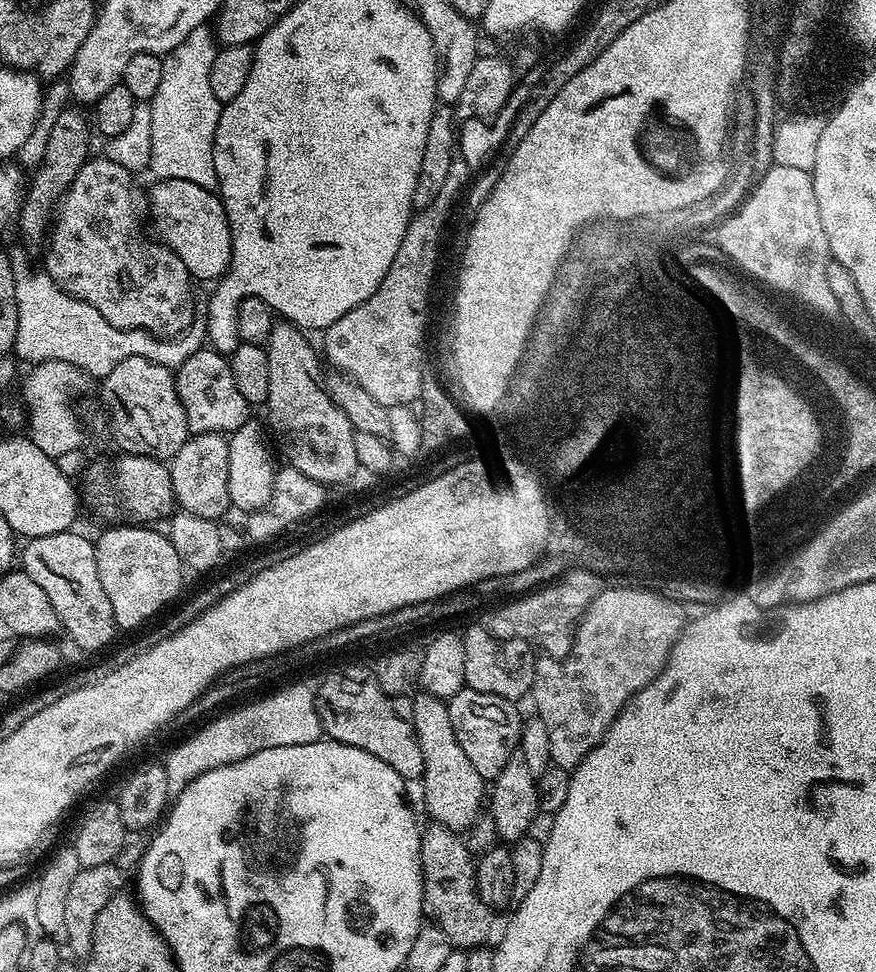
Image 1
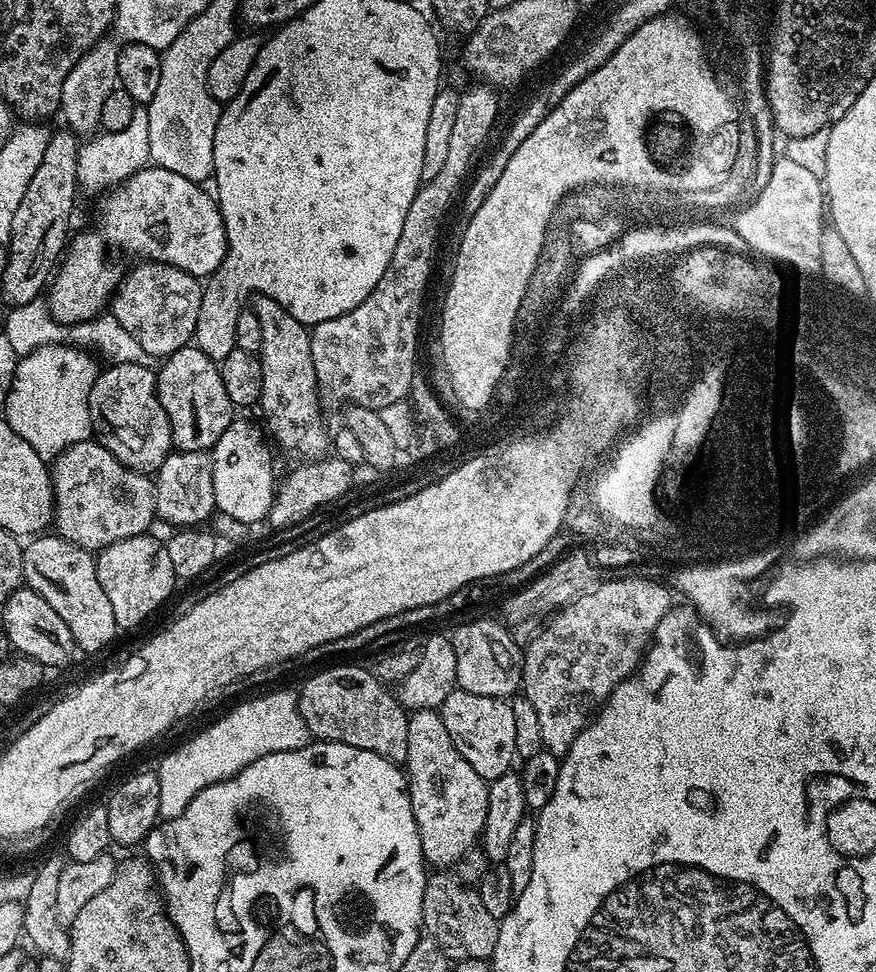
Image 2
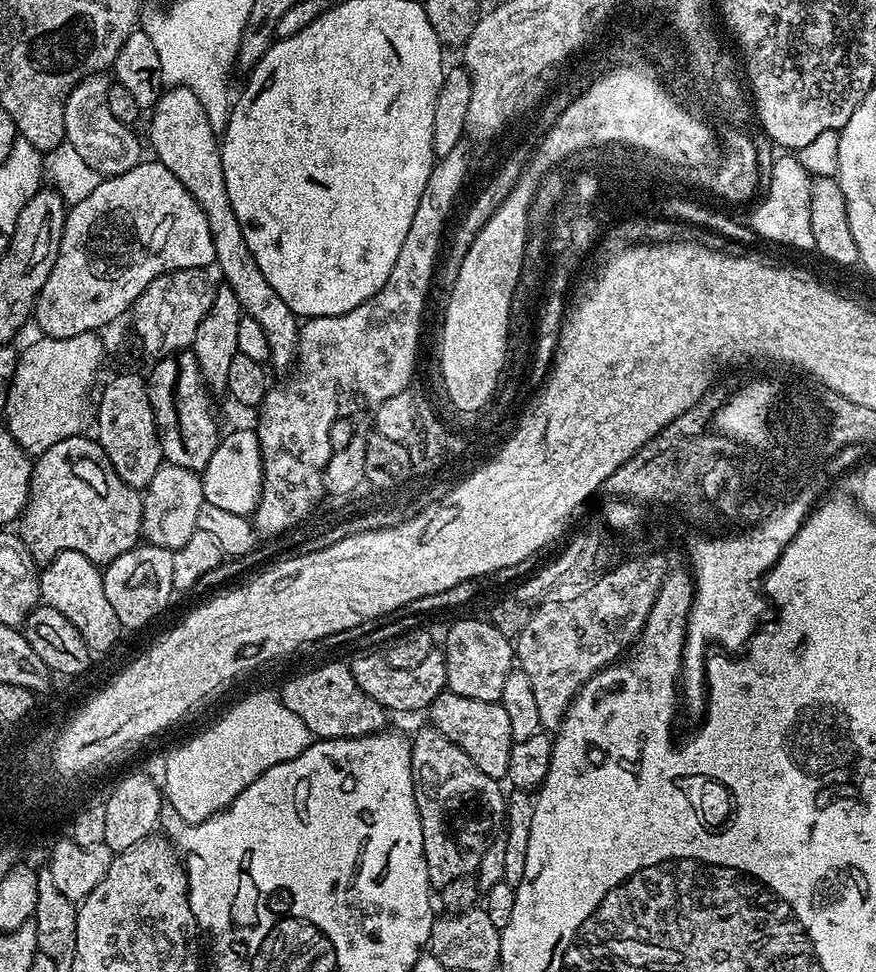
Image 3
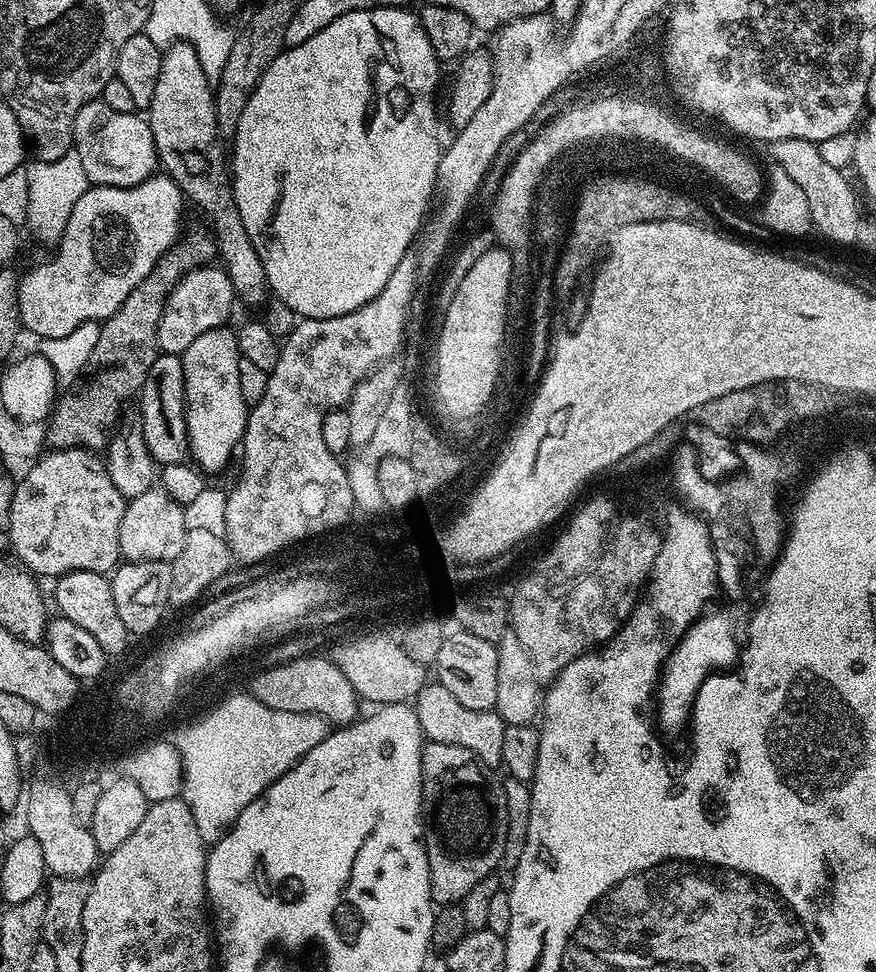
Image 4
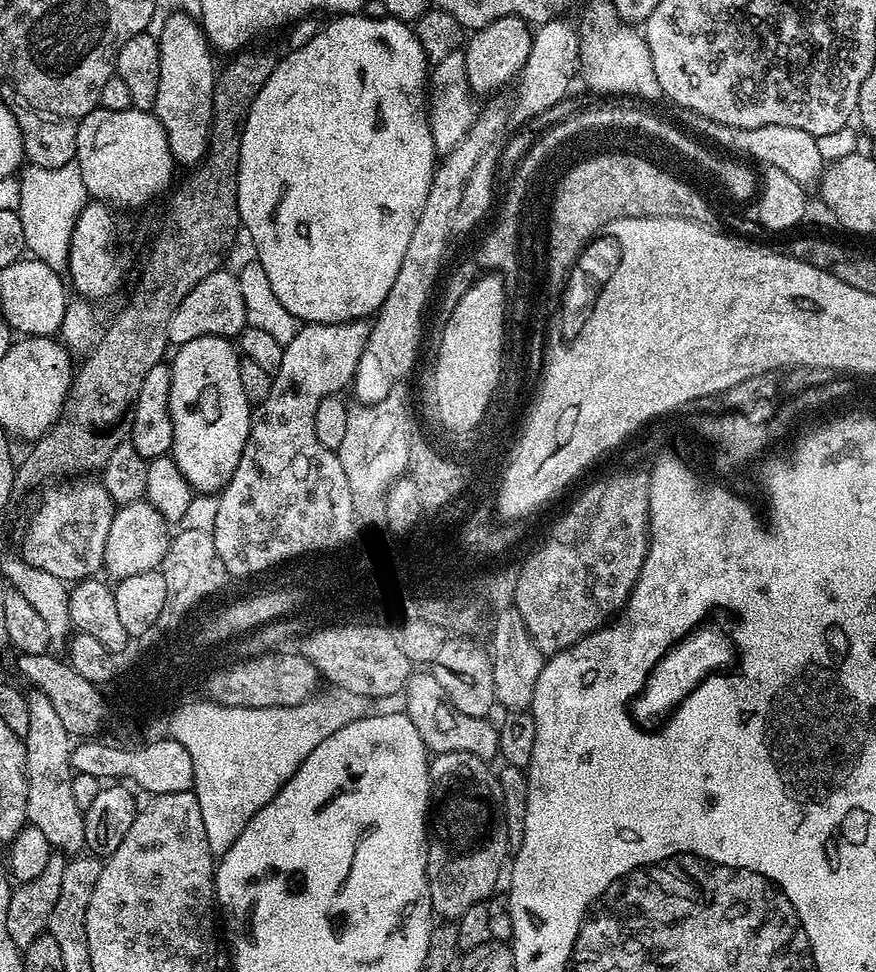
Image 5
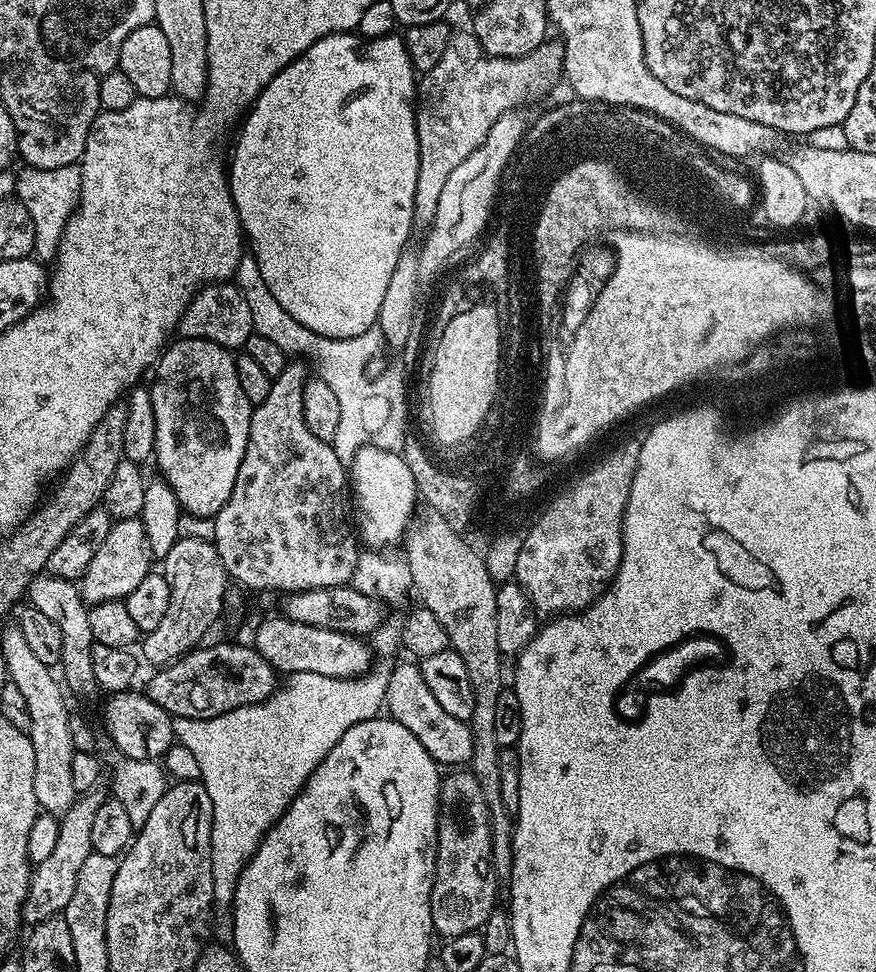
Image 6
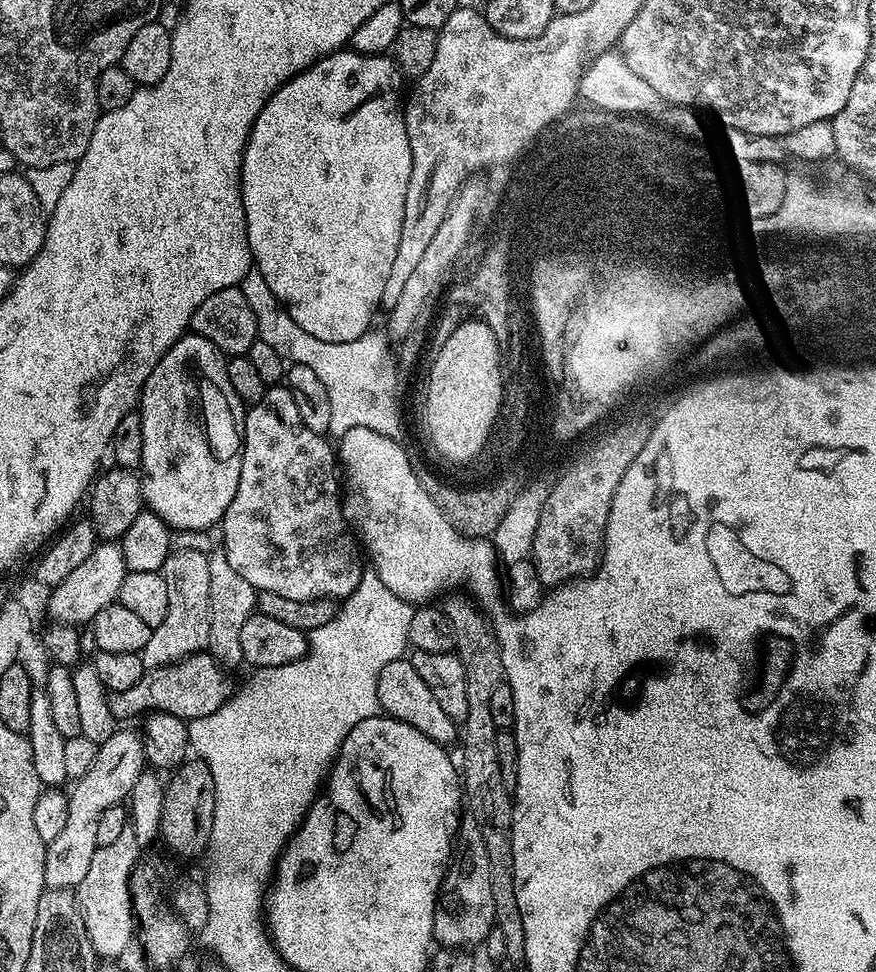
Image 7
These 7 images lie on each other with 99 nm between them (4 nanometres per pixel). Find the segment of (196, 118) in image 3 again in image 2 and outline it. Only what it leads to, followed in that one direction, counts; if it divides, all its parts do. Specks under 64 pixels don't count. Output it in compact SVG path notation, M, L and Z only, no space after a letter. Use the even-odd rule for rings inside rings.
M253 295L250 307L258 314L258 322L262 325L262 346L258 353L262 366L262 394L258 408L264 411L263 423L271 439L286 451L301 456L301 461L323 460L330 452L330 428L328 432L320 413L322 397L314 374L314 358L310 354L309 329L285 310L283 304L274 302L269 296Z

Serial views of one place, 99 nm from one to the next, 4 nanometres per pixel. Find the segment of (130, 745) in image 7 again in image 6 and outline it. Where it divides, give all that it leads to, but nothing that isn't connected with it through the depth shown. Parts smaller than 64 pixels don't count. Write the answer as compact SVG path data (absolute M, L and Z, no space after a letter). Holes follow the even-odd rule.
M97 786L77 795L76 801L59 817L60 829L58 830L58 842L46 858L46 862L35 865L32 881L28 887L28 897L24 903L22 920L25 925L41 924L46 918L59 916L70 902L74 894L74 886L78 882L78 870L82 870L82 862L92 852L90 833L94 827L94 818L98 815L98 806L106 799L103 787Z

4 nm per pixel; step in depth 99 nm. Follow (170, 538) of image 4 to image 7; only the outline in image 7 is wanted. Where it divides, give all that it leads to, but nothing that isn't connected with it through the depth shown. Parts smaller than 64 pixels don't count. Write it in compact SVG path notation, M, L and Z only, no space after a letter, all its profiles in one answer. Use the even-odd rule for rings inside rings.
M97 543L90 558L86 558L86 562L81 562L67 578L47 593L49 616L47 619L57 624L87 625L96 617L98 610L117 603L120 587L128 573L119 543Z

